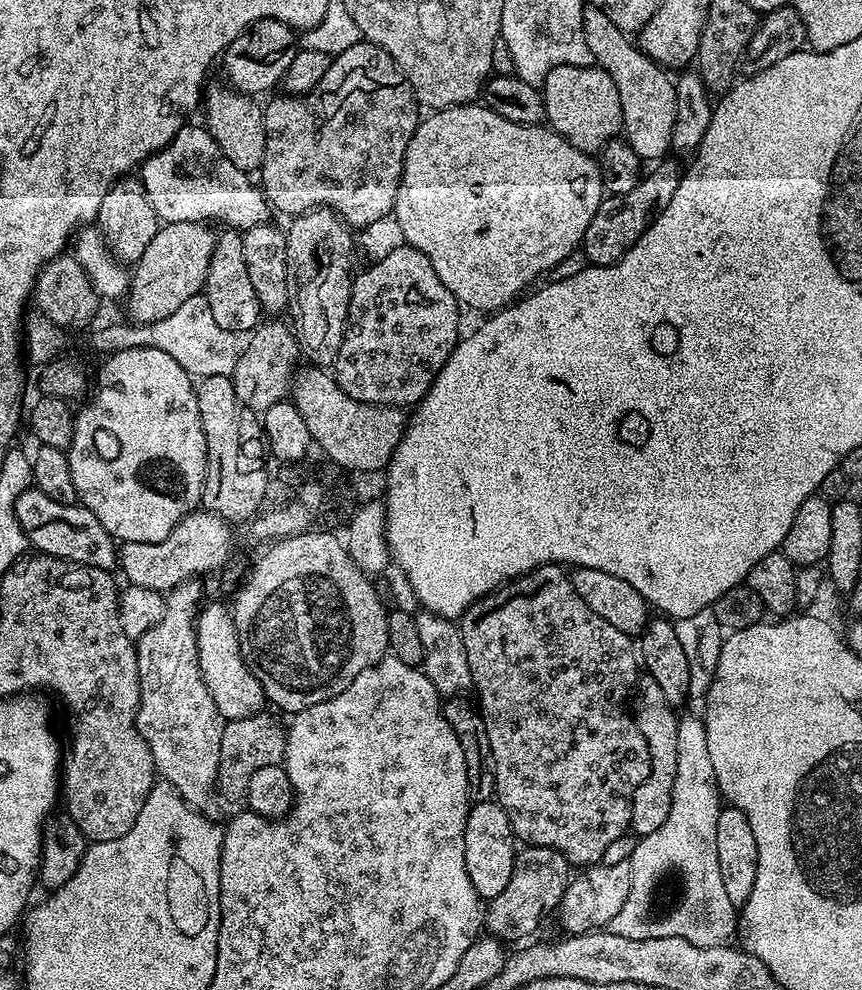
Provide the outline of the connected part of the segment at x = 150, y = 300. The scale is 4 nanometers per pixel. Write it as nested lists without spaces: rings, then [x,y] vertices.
[[[198,221],[165,223],[157,227],[154,238],[150,238],[150,246],[146,246],[142,258],[130,272],[126,293],[129,321],[150,324],[167,318],[186,299],[203,293],[217,237],[217,233],[210,229],[207,223]]]

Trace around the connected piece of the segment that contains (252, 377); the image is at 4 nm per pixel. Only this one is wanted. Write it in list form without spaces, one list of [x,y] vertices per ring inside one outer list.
[[[280,318],[265,319],[247,340],[248,345],[243,345],[237,366],[231,374],[234,394],[238,394],[241,409],[248,411],[249,408],[256,414],[262,414],[289,395],[294,384],[294,373],[302,360],[300,347],[296,345],[295,332],[285,321],[283,324]]]

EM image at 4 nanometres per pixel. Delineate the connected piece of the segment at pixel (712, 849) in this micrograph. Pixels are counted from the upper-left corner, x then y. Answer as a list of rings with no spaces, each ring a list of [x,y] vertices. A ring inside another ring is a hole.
[[[699,715],[684,716],[678,719],[678,771],[674,777],[674,790],[670,802],[670,815],[666,822],[654,830],[654,834],[639,837],[631,857],[632,881],[630,898],[622,905],[622,910],[614,914],[607,931],[622,938],[662,938],[681,936],[694,946],[718,948],[729,943],[732,935],[738,932],[738,908],[731,904],[726,888],[722,884],[721,871],[718,870],[717,823],[722,809],[720,782],[714,774],[711,754],[712,746],[706,726]],[[668,876],[676,876],[676,901],[661,916],[655,916],[656,903],[660,900],[660,887],[667,882]]]

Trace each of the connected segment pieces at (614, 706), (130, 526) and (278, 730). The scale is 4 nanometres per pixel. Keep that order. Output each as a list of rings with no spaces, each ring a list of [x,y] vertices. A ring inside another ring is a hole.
[[[543,564],[533,572],[527,572],[525,576],[518,576],[515,580],[500,585],[495,592],[489,592],[481,600],[475,600],[464,611],[463,616],[459,617],[458,627],[462,634],[462,646],[466,646],[466,662],[470,662],[478,711],[484,720],[486,738],[490,742],[492,769],[496,775],[495,799],[508,811],[513,837],[534,848],[558,850],[573,866],[601,863],[606,846],[629,831],[634,790],[638,790],[638,786],[646,782],[646,774],[650,774],[650,750],[630,711],[630,693],[638,680],[638,648],[633,637],[622,634],[622,630],[617,630],[610,626],[610,622],[598,618],[598,614],[594,614],[594,610],[590,610],[590,606],[586,606],[586,602],[578,598],[569,573],[559,564]]]
[[[152,348],[126,349],[109,355],[104,362],[105,364],[100,368],[101,388],[93,394],[92,401],[81,412],[79,409],[75,413],[74,434],[70,446],[66,450],[76,499],[85,508],[91,510],[94,518],[98,518],[98,522],[102,522],[102,526],[106,526],[106,530],[112,535],[113,540],[123,543],[162,543],[187,515],[201,507],[204,498],[204,479],[206,478],[208,455],[206,454],[206,434],[202,434],[202,414],[198,414],[196,384],[187,370],[183,369],[174,358],[163,350]],[[100,432],[109,432],[116,439],[117,446],[120,447],[109,460],[96,449],[96,439],[99,438]]]
[[[263,712],[250,718],[229,720],[222,730],[222,754],[220,755],[220,778],[218,792],[225,801],[243,801],[248,795],[250,778],[262,770],[262,766],[281,765],[285,754],[287,731],[270,712]]]

